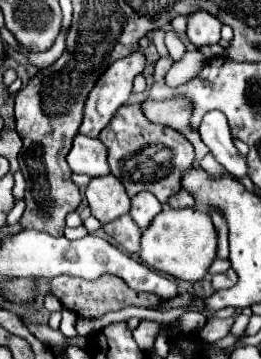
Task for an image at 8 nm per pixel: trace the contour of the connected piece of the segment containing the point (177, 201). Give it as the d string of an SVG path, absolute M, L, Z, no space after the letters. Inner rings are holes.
M179 190L175 196L169 198L167 204L173 208L187 208L187 206L195 206L195 200L187 190Z

